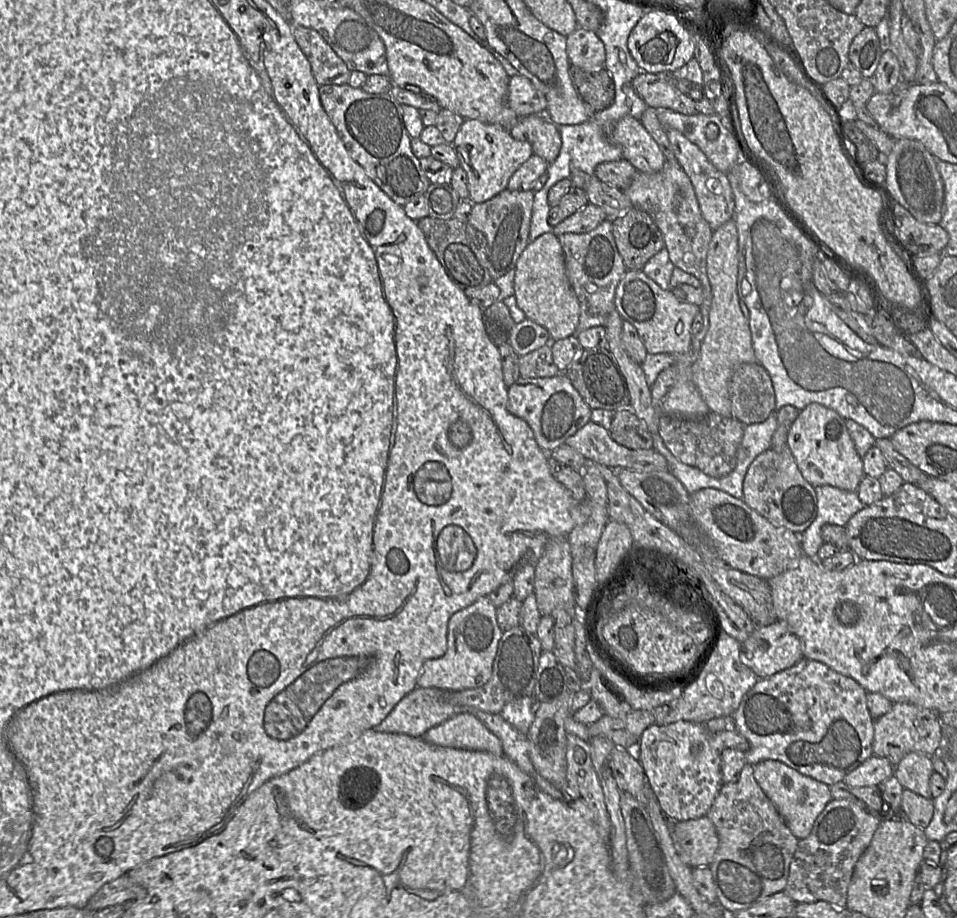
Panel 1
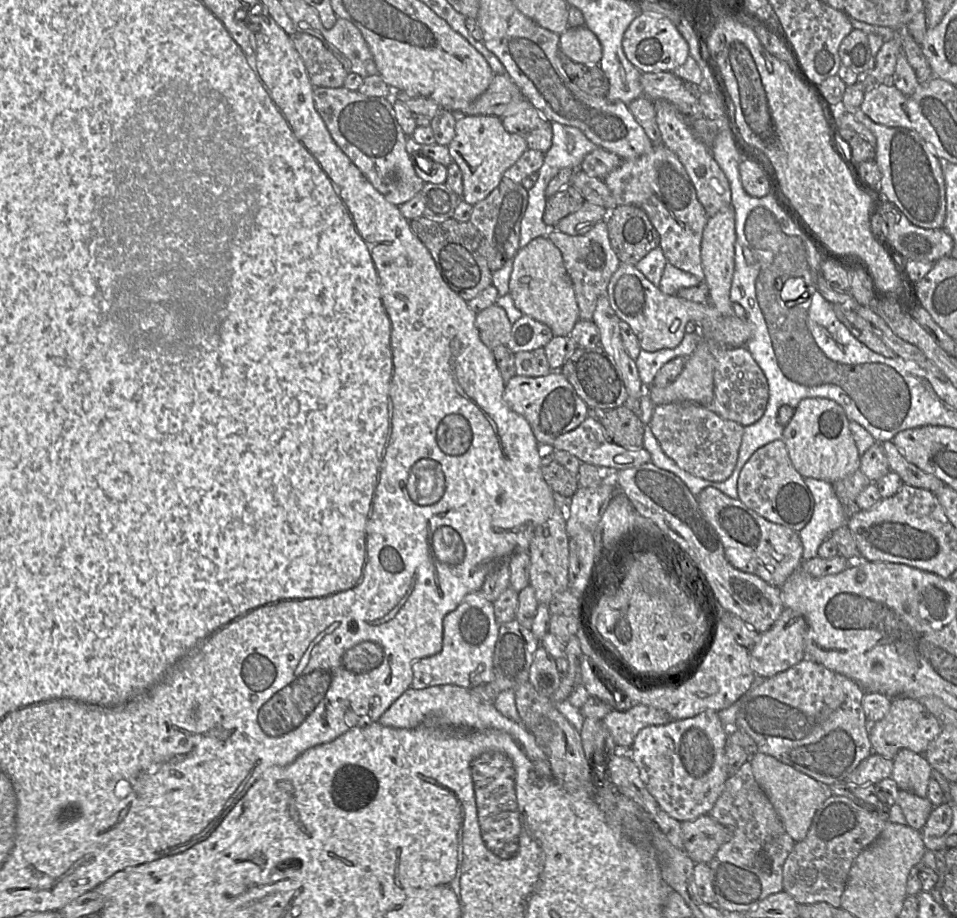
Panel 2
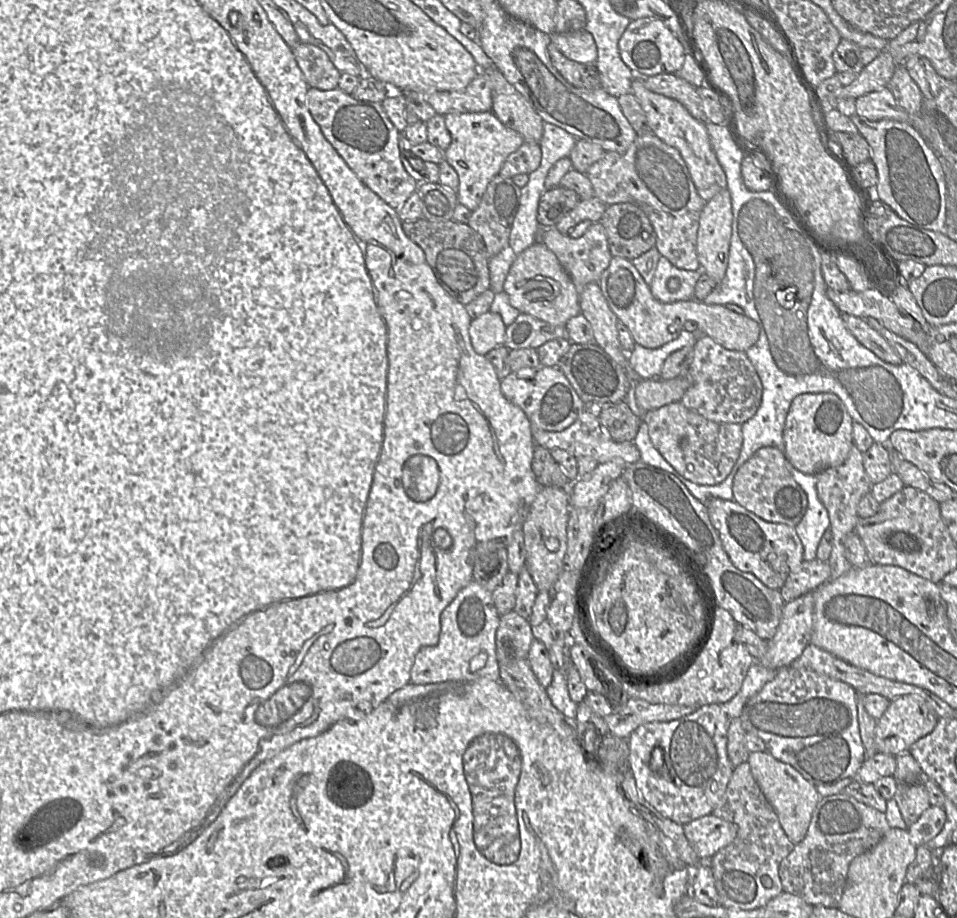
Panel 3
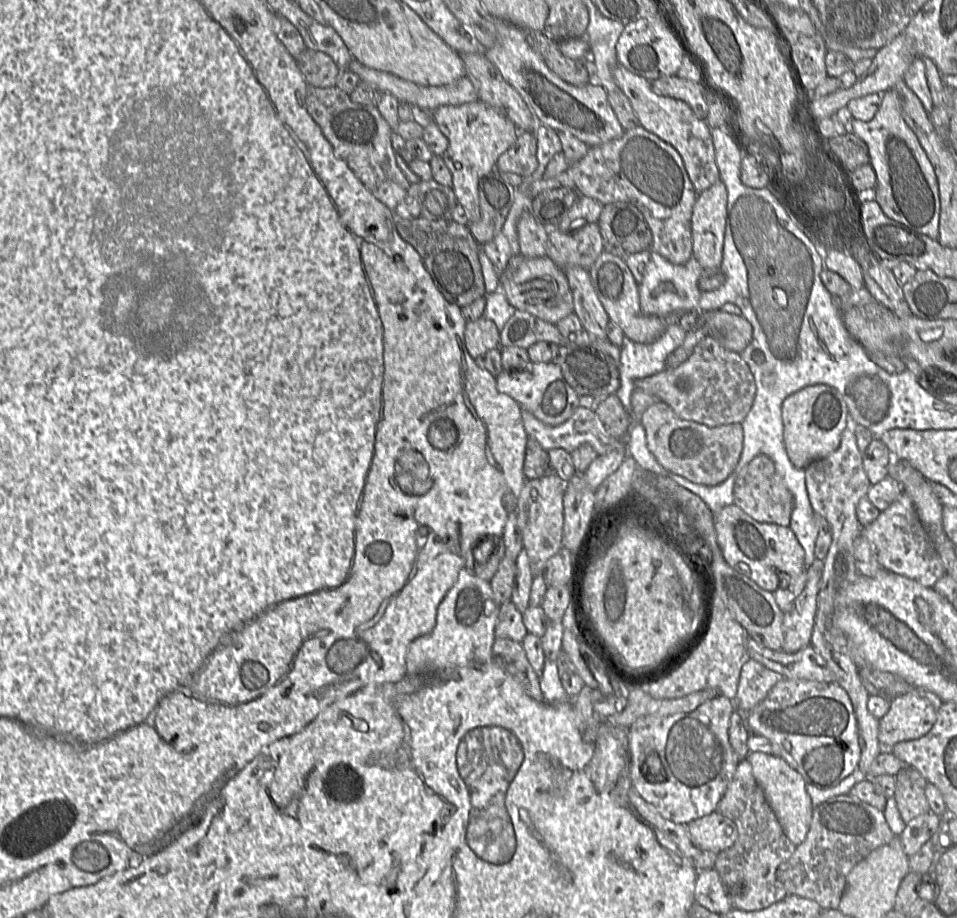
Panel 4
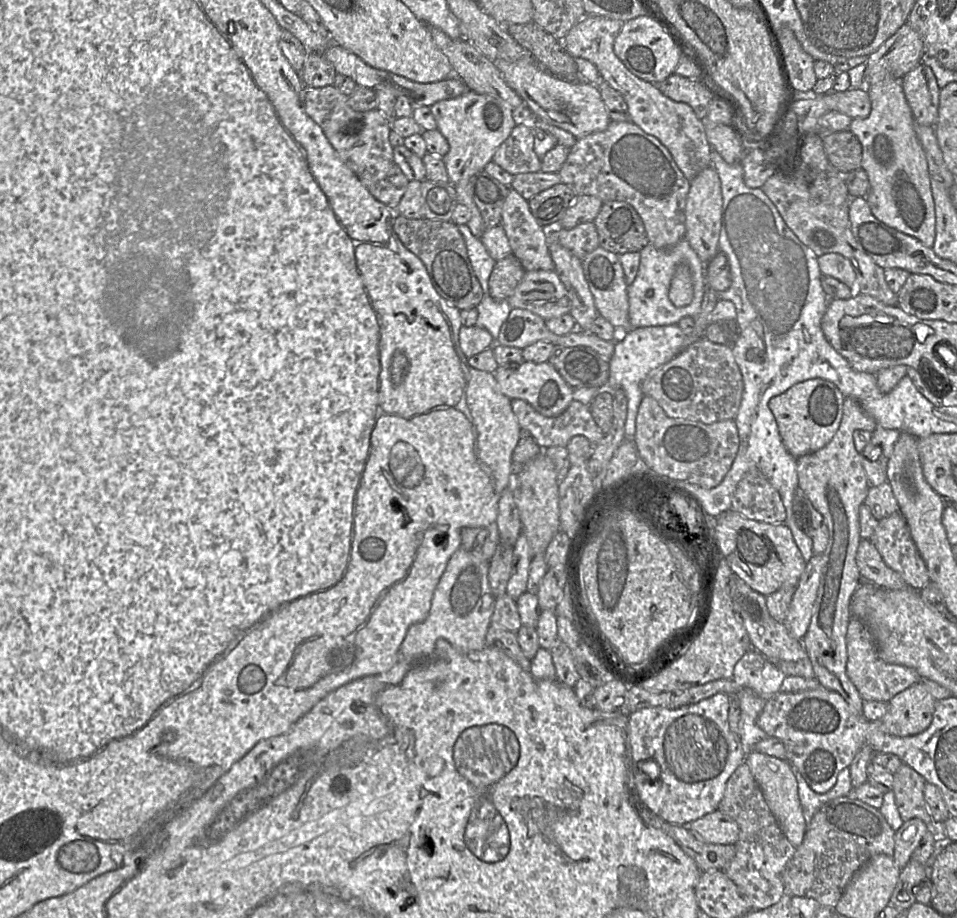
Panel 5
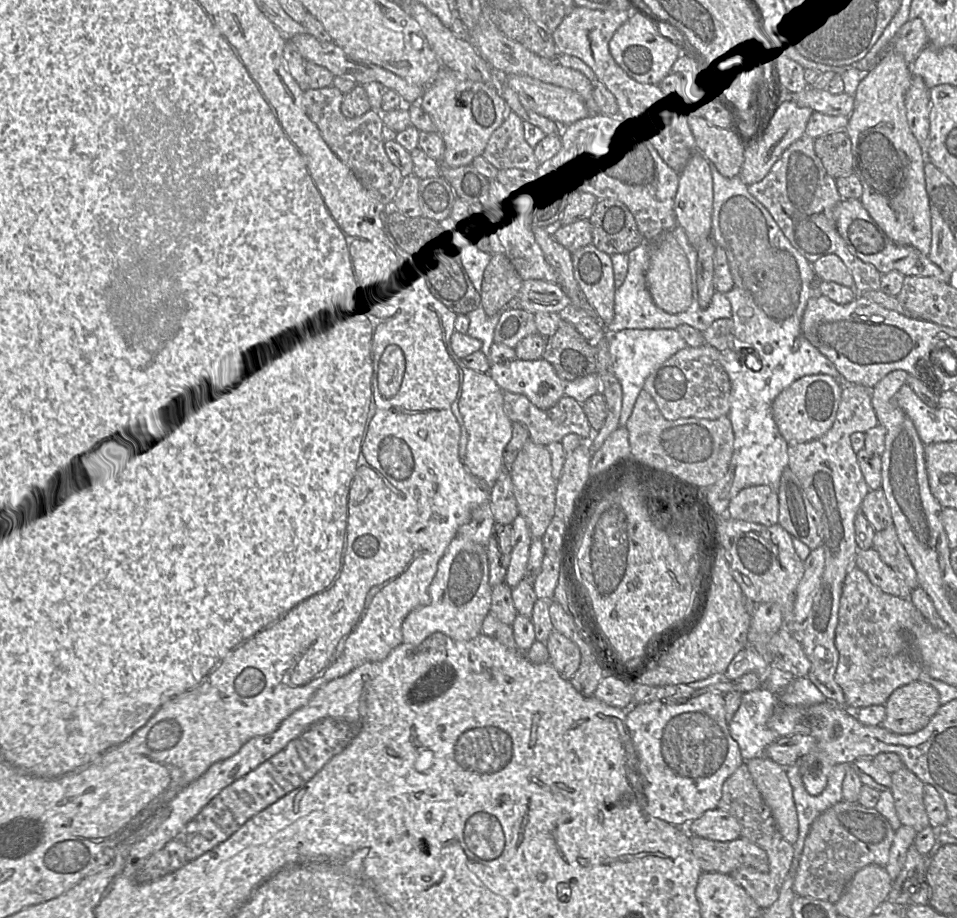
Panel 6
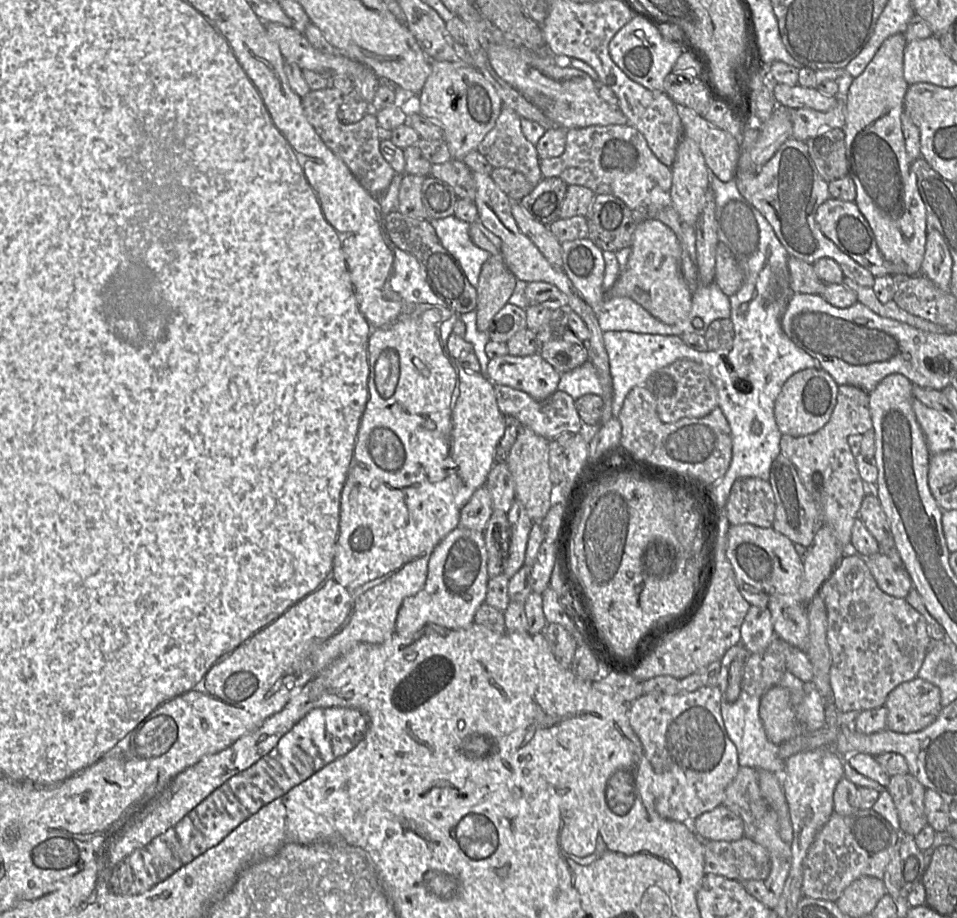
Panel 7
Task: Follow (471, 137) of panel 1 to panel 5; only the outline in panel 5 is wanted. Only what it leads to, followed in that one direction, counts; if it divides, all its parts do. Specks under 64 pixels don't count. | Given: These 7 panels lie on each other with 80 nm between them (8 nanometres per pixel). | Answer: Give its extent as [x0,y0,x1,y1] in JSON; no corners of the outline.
[430,91,519,239]

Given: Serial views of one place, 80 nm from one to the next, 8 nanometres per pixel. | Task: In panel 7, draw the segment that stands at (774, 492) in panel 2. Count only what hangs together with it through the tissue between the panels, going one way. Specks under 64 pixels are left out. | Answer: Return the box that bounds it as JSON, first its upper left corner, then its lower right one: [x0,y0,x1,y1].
[725,478,775,527]

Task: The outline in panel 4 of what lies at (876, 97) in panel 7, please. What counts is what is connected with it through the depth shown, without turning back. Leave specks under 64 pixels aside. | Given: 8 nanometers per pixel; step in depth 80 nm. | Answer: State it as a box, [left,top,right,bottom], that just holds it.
[849,89,940,240]

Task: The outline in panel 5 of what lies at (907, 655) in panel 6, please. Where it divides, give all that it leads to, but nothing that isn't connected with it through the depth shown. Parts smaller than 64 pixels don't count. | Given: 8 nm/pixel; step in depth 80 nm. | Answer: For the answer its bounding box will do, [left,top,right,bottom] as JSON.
[846,581,921,703]

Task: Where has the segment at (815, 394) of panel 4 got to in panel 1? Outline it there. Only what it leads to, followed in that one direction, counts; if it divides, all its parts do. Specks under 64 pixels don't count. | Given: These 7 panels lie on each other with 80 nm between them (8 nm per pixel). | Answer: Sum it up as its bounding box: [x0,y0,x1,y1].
[787,403,865,492]

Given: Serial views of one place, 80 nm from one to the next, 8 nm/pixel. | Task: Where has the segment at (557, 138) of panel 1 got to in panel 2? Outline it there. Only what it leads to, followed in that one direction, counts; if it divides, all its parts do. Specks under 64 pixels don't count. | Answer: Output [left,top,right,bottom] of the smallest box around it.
[501,100,552,153]

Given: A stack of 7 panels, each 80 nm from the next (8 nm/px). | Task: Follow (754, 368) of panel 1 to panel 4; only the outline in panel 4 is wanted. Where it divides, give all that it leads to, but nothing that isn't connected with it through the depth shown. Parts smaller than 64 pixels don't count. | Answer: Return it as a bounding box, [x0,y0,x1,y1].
[634,335,756,427]

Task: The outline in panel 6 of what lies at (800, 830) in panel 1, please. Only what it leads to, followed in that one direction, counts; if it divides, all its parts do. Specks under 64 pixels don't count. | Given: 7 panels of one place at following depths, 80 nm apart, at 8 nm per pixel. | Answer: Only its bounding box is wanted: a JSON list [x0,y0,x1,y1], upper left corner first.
[744,756,798,845]

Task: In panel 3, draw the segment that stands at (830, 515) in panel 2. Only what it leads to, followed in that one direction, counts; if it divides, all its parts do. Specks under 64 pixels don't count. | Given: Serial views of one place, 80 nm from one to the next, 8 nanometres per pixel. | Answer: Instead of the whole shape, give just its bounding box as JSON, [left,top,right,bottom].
[789,464,830,561]

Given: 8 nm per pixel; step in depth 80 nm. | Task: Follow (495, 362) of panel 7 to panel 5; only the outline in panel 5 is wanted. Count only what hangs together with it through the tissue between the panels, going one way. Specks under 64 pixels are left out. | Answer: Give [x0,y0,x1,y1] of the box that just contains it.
[493,361,574,417]

